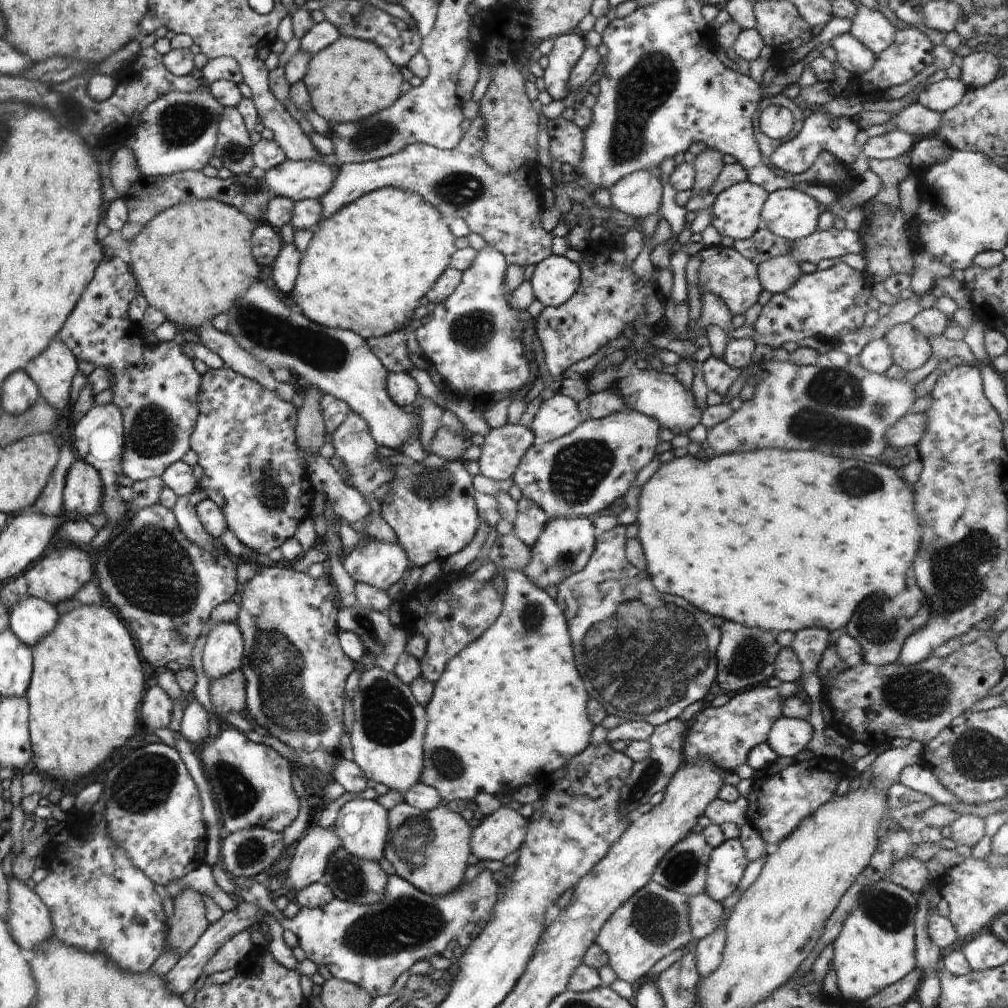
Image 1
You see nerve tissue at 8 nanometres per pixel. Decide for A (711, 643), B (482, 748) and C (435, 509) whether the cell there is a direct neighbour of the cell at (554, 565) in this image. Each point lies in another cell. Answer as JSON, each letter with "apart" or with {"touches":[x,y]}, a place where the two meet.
{"A":{"touches":[585,563]},"B":{"touches":[532,580]},"C":"apart"}

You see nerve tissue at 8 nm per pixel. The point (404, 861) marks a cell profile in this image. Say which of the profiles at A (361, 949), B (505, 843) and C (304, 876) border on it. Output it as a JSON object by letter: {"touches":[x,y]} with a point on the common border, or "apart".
{"A":{"touches":[424,891]},"B":{"touches":[469,840]},"C":"apart"}

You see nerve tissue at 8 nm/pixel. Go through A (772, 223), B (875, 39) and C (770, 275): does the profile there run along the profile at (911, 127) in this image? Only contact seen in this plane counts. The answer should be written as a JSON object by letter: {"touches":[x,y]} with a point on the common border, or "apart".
{"A":"apart","B":"apart","C":"apart"}

